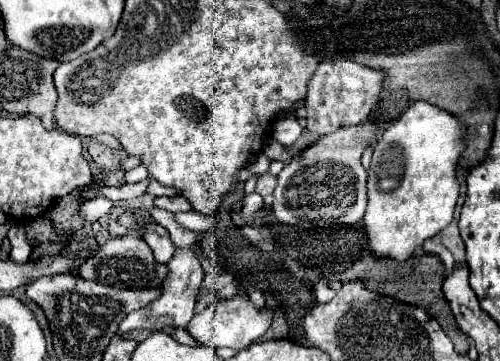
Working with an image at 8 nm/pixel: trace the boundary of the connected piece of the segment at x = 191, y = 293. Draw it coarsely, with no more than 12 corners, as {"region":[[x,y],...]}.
{"region":[[194,248],[168,262],[162,296],[128,314],[132,330],[184,328],[194,316],[204,270]]}

